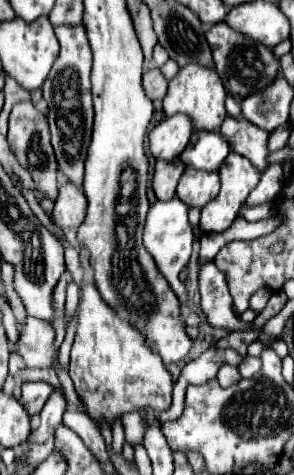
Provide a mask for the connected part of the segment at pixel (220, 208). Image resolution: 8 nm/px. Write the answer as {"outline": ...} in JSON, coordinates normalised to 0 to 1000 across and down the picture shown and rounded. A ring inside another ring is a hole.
{"outline":[[[786,320],[765,333],[765,345],[752,345],[738,366],[752,375],[752,404],[684,442],[677,476],[690,488],[772,484],[806,459],[813,434],[888,379],[888,362],[806,320]]]}

